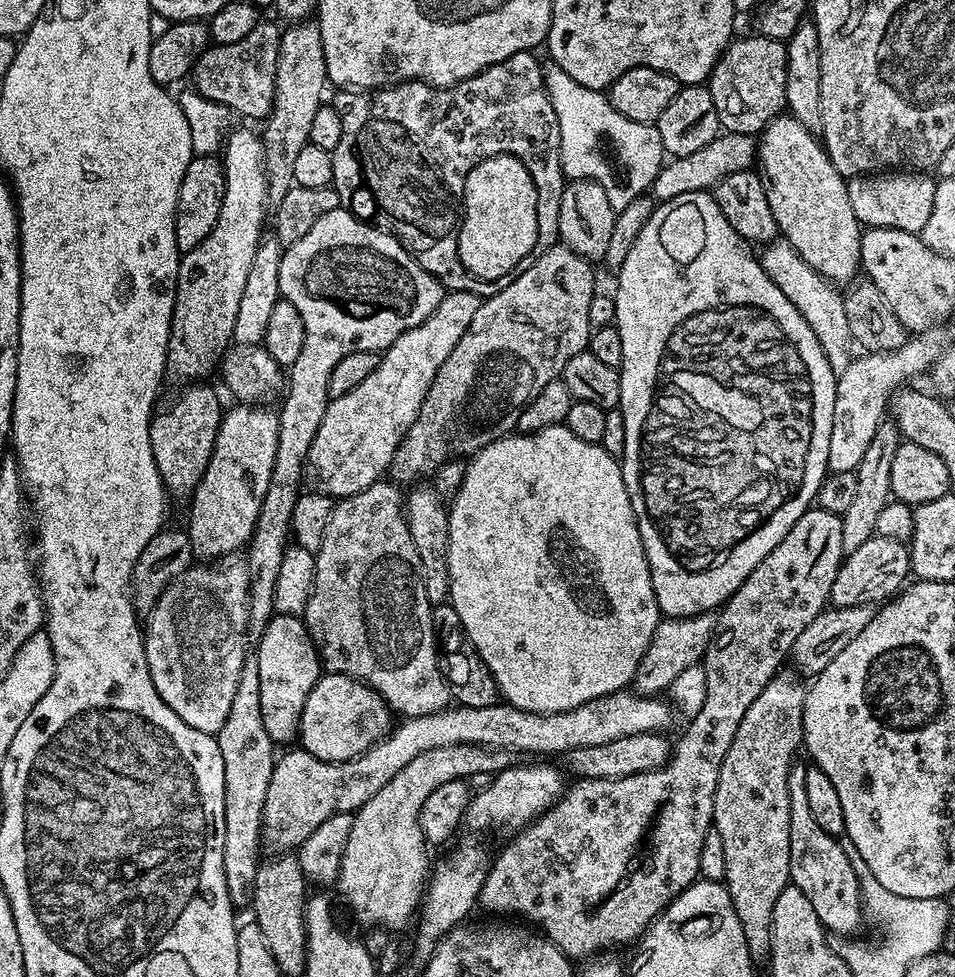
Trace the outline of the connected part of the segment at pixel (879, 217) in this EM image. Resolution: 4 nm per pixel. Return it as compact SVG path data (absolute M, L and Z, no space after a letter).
M885 170L879 174L865 174L854 176L848 180L850 206L854 206L854 214L859 218L861 225L869 228L897 228L903 232L921 233L926 224L926 218L934 210L934 190L937 186L931 175L920 170Z

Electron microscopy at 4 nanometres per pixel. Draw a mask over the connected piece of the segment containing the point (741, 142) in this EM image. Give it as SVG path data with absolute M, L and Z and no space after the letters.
M738 132L721 133L693 154L669 159L656 176L652 185L653 195L663 202L680 194L711 189L731 173L747 171L755 163L757 152L758 144L753 135L742 135Z

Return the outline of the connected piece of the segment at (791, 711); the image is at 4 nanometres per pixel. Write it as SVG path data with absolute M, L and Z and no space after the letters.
M784 674L777 675L765 686L762 694L754 698L750 710L742 718L738 726L738 734L734 734L734 742L730 742L730 750L726 750L726 758L722 762L722 770L718 774L718 786L714 794L714 814L712 822L722 838L722 850L726 853L726 874L723 883L728 889L734 914L738 914L738 922L742 922L742 934L746 934L746 946L752 955L753 961L767 961L772 954L772 919L774 918L774 902L778 902L778 894L782 894L784 888L790 884L790 798L788 797L788 773L793 767L792 755L804 743L804 693L805 685L799 684L796 680L787 680Z

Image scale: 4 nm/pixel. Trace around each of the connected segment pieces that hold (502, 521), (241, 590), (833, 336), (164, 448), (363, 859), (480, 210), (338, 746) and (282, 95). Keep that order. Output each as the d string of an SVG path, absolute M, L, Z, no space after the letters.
M551 424L549 428L540 428L536 432L527 434L509 434L501 440L495 440L493 444L487 444L481 452L477 452L475 456L471 457L468 469L465 472L465 480L461 484L461 488L457 490L456 495L451 497L450 500L450 507L448 508L448 594L450 603L454 610L457 611L460 619L459 627L468 635L475 653L492 671L493 678L496 679L499 687L499 695L507 703L514 705L515 708L522 708L527 712L568 712L569 709L577 708L594 698L604 696L607 692L618 692L627 689L636 676L638 666L642 662L642 654L646 650L648 643L652 641L654 630L660 624L662 613L654 594L654 586L648 569L648 559L644 553L640 531L636 525L636 515L630 506L630 494L626 494L626 482L622 478L620 460L615 456L611 456L604 449L603 443L582 442L582 438L578 438L578 434L570 434L570 430L564 424Z
M193 566L181 576L175 576L142 628L150 678L162 702L166 702L166 706L170 706L170 710L174 710L174 714L188 726L213 734L220 731L222 722L226 722L226 714L230 714L230 702L234 702L234 690L238 690L238 678L246 659L244 635L250 632L245 573L216 567L220 566Z
M777 238L759 253L758 267L770 278L774 286L782 294L786 294L788 307L794 309L796 315L804 319L804 324L810 326L812 338L818 342L820 355L826 358L828 371L840 376L845 373L854 357L854 341L850 334L850 325L846 322L846 306L841 289L827 281L805 262L790 246L787 240Z
M204 382L188 386L184 393L165 412L157 411L150 426L150 446L154 450L154 462L169 497L191 497L196 491L202 474L210 462L214 442L222 419L220 396Z
M458 743L435 747L418 754L417 758L408 762L390 782L386 782L386 786L378 790L378 794L374 794L370 802L356 809L352 817L350 838L346 838L346 850L342 854L338 889L340 888L341 894L344 895L345 902L352 907L353 914L366 924L365 926L400 930L396 928L402 927L408 919L411 921L417 915L430 875L430 845L425 840L424 830L420 825L420 815L426 798L430 798L430 794L434 794L434 790L438 790L438 786L445 785L446 782L478 774L490 776L509 768L517 763L515 756L517 755L511 749L499 746Z
M496 155L484 159L472 167L464 180L459 232L459 260L477 281L505 279L521 262L522 258L535 251L537 242L537 187L526 170L525 164L516 156Z
M330 672L321 675L314 690L310 690L310 698L306 698L298 740L304 743L303 751L319 760L335 764L353 760L388 735L394 724L391 715L388 701L371 684L355 676Z
M296 22L280 33L280 49L276 63L276 93L272 111L263 125L264 175L268 178L268 204L275 206L286 198L286 190L294 187L294 161L308 143L314 114L318 114L324 96L324 84L329 83L326 54L322 46L320 25L316 22Z

